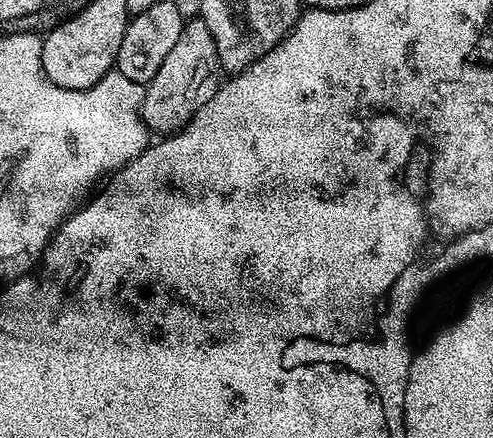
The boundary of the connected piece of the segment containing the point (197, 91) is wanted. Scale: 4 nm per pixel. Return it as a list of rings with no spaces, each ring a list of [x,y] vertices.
[[[196,17],[184,22],[181,37],[177,37],[177,45],[169,49],[169,57],[161,61],[161,69],[157,69],[143,93],[141,114],[148,132],[174,133],[186,126],[197,109],[201,109],[201,105],[205,105],[205,101],[213,97],[220,82],[219,58],[205,21],[202,17]]]

